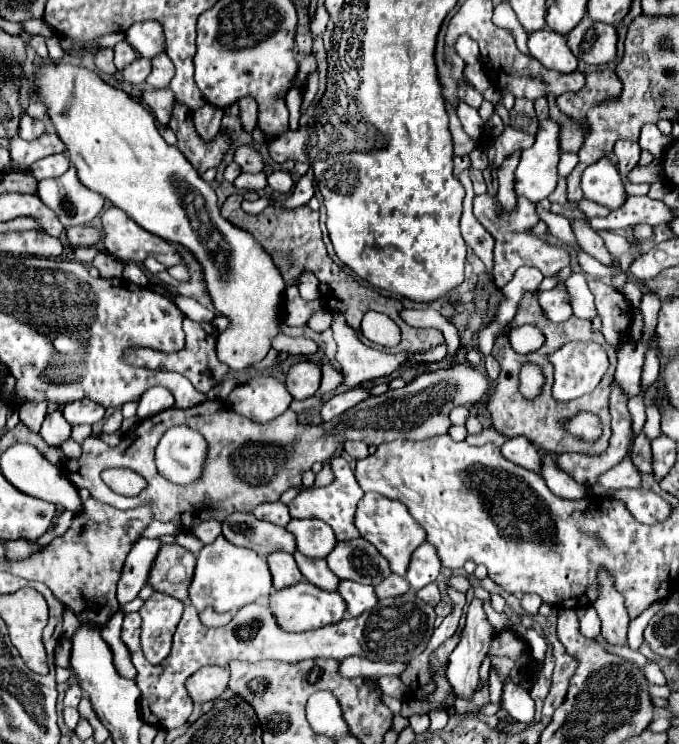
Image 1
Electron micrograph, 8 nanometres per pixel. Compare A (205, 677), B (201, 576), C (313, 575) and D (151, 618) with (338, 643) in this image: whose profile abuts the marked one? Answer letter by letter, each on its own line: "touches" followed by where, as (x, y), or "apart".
A: touches (195, 672)
B: touches (243, 606)
C: apart
D: touches (171, 640)

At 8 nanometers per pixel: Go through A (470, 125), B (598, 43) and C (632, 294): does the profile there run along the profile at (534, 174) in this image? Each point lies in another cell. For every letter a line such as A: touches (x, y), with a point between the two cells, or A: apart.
A: apart
B: apart
C: apart

